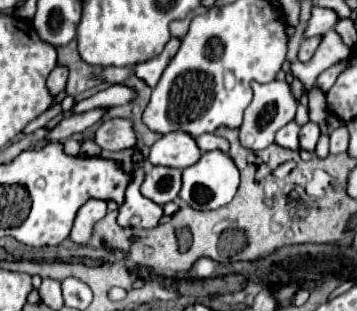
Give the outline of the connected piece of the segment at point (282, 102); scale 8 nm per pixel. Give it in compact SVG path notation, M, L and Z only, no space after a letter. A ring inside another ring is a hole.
M276 79L270 83L252 83L252 91L254 91L254 99L244 111L244 121L240 127L240 143L246 149L260 151L260 149L266 149L270 143L274 143L276 131L294 119L298 101L294 99L294 93L288 81Z

